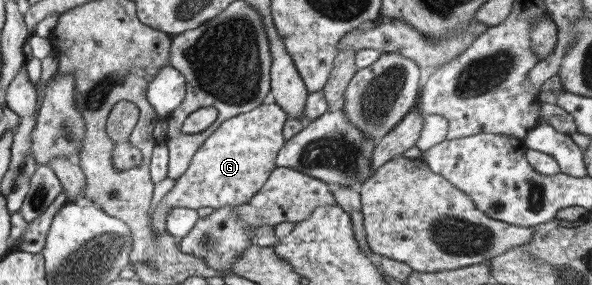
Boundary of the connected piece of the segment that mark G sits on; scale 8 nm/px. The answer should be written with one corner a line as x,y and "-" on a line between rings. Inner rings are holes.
273,102
257,105
246,113
219,123
196,150
186,171
175,179
174,186
154,208
150,219
153,236
156,238
166,233
165,217
168,208
185,207
195,210
198,207
211,207
217,210
219,207
240,206
252,198
275,168
276,154
285,142
280,131
286,117
286,112

